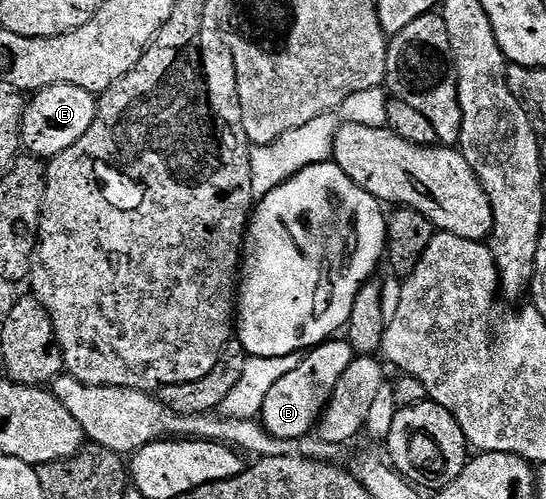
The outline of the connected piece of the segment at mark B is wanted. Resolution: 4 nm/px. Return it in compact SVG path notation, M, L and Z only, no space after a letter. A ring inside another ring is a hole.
M327 340L321 346L313 347L298 366L288 372L288 376L280 376L280 380L272 384L268 396L264 396L264 408L260 415L262 427L269 434L280 440L296 440L307 437L317 427L340 376L344 376L348 364L352 364L356 357L349 341L338 341Z

